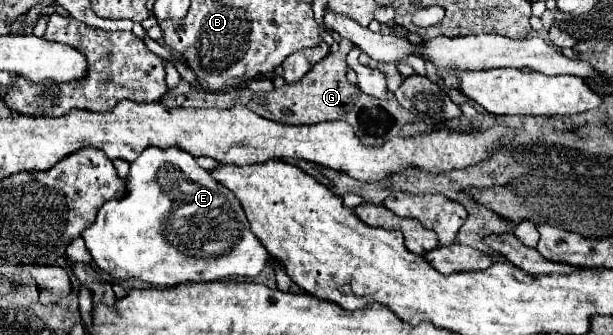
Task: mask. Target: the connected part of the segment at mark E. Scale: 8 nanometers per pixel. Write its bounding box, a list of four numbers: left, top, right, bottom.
[82,147,268,287]

